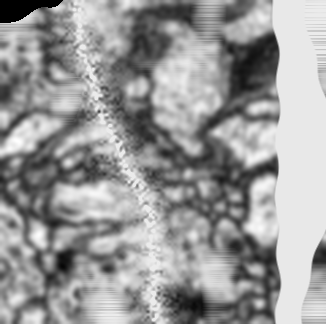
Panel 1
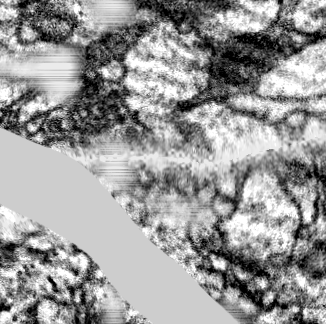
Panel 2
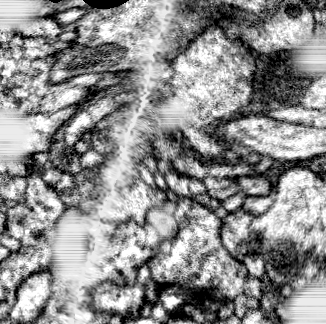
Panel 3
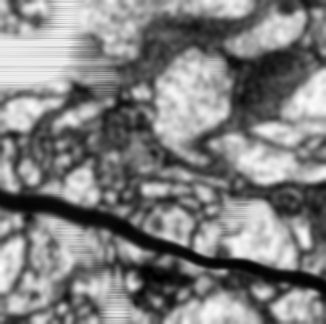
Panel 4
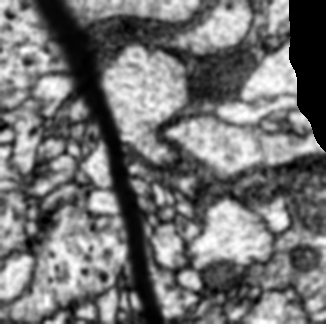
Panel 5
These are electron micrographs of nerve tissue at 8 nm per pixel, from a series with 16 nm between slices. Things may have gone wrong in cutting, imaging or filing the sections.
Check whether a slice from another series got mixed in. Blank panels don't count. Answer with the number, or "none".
none

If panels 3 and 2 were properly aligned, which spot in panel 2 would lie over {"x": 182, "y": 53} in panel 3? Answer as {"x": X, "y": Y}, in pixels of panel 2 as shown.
{"x": 131, "y": 48}

